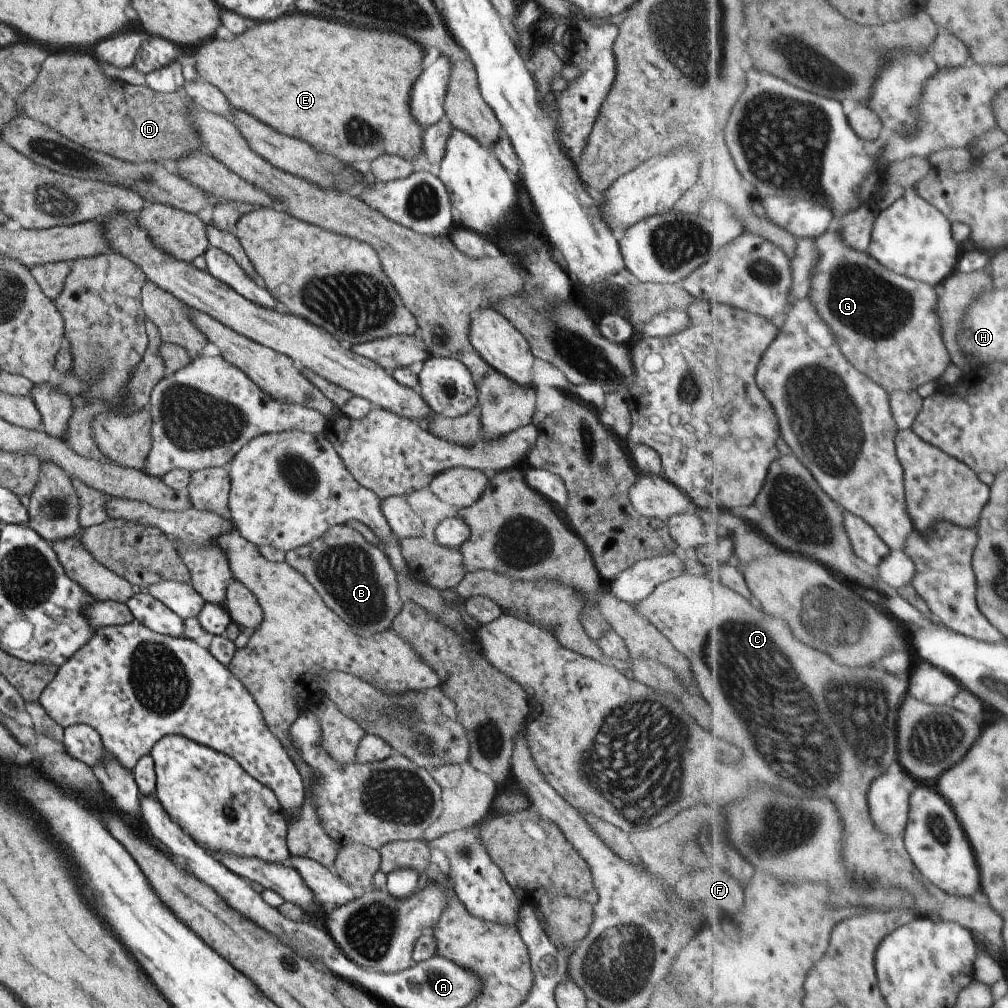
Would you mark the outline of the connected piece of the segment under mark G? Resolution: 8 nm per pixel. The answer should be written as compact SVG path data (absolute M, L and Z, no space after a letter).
M834 221L829 231L817 240L821 259L812 278L809 298L838 337L844 356L886 390L914 392L923 384L937 382L952 362L936 314L939 288L887 269L871 253L847 245L839 221Z

